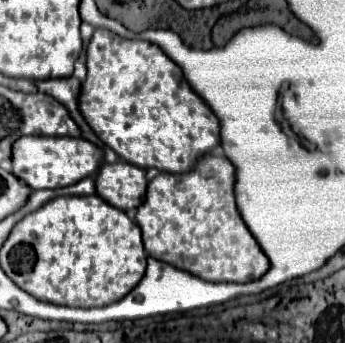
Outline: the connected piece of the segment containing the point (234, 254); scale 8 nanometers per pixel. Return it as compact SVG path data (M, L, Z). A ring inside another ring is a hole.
M204 155L194 171L172 175L160 173L148 183L146 201L136 211L136 223L142 229L144 249L154 259L170 263L178 269L190 271L192 275L206 279L206 281L232 281L232 283L250 283L260 279L268 269L270 261L244 225L234 199L234 183L236 183L236 169L224 155Z

